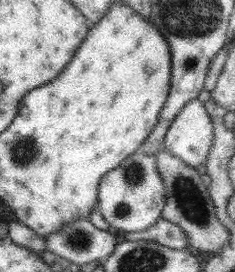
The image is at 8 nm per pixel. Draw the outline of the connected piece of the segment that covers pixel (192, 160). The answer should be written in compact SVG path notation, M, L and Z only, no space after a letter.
M199 99L187 102L174 117L165 134L165 150L190 167L205 164L214 140L213 124L205 104Z

